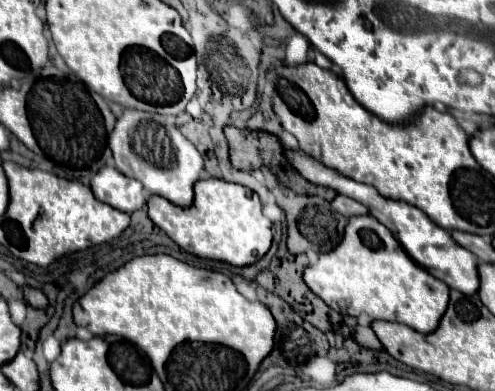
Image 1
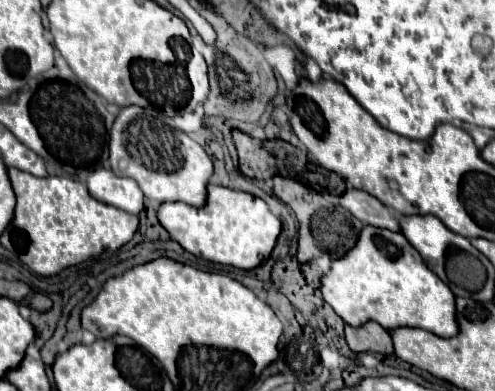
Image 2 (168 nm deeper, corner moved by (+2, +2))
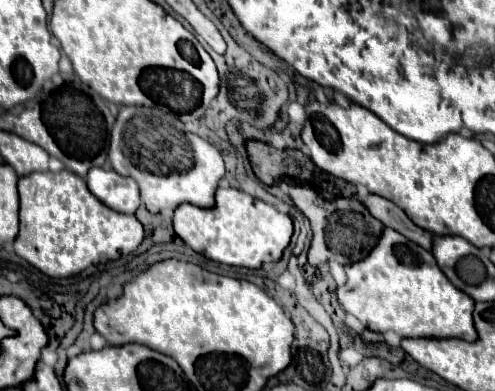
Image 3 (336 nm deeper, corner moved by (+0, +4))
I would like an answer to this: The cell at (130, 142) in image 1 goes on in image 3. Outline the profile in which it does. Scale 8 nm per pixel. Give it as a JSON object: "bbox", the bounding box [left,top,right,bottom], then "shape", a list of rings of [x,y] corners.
{"bbox":[110,107,224,213],"shape":[[[120,107],[118,119],[112,129],[110,139],[110,163],[112,169],[120,175],[132,177],[140,187],[142,203],[152,213],[174,211],[180,203],[192,203],[198,207],[214,207],[214,193],[218,181],[224,177],[224,161],[220,151],[204,141],[202,137],[190,133],[184,123],[166,109],[150,109],[150,107]]]}

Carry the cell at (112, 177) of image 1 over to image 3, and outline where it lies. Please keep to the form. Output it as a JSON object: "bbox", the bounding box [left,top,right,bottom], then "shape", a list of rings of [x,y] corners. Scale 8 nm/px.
{"bbox":[86,167,140,213],"shape":[[[92,167],[88,171],[86,185],[92,195],[118,213],[136,213],[140,207],[136,181],[132,181],[132,177],[120,177],[114,169]]]}

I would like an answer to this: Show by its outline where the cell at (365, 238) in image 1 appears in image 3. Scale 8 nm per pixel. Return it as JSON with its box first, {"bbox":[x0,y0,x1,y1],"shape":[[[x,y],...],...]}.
{"bbox":[336,229,476,341],"shape":[[[384,229],[380,241],[376,243],[376,249],[372,249],[372,253],[368,253],[364,261],[358,261],[356,265],[346,265],[346,277],[346,283],[336,289],[338,303],[344,307],[344,311],[358,317],[358,321],[370,331],[394,331],[400,337],[458,337],[464,341],[476,339],[476,329],[472,321],[474,301],[446,279],[430,251],[408,241],[394,229]]]}

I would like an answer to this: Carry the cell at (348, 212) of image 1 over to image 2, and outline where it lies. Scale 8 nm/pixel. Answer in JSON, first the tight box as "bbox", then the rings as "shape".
{"bbox":[340,189,400,231],"shape":[[[348,189],[340,197],[340,205],[344,209],[348,209],[354,217],[362,219],[362,223],[366,223],[366,225],[384,227],[390,231],[400,231],[400,223],[396,221],[394,213],[384,203],[380,203],[374,195],[366,193],[366,191]]]}

